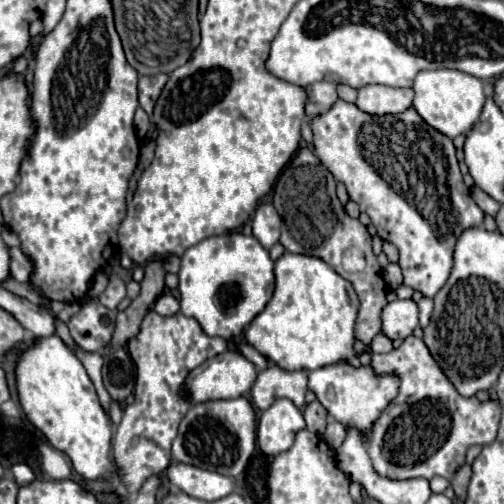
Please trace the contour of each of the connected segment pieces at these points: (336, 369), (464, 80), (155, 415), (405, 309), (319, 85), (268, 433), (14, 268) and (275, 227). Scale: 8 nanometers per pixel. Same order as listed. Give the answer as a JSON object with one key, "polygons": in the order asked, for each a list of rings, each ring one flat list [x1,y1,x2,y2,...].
{"polygons":[[[340,360,332,366,322,366,308,374,308,388,316,394,320,404,330,416,340,420,344,426,356,426,362,434,372,426,380,412,390,404,398,392,398,378,392,375,378,376,369,366,355,368,350,362]],[[422,70,414,80,414,108,426,124,436,128,448,138,466,134,478,120,484,108,484,84,480,78,460,70]],[[150,310,142,322,138,336,128,342,128,352,136,364,134,402,124,408,122,422,114,434,114,462,118,476,128,494,136,492,150,476,160,476,170,466,170,446,176,438,178,424,192,406,192,398,184,390,186,376,204,360,228,350,228,340,208,336,194,318,174,314,164,318]],[[394,300,382,310,382,334,390,340,408,338,418,326,418,306,412,300]],[[314,82,310,86,306,86,306,114,308,118,326,112,336,100,336,84,332,82]],[[280,398,260,416,258,446,266,456,276,456,286,452,294,444,296,432,304,428,302,412,288,398]],[[10,248,10,274,12,278,16,278,18,282,28,282,30,274,32,274,32,262,24,256,24,252,20,248]],[[262,202,254,214,254,220,252,220,254,238,266,250,272,248,280,238,280,224,282,224,282,218,278,216,276,208,270,202]]]}

